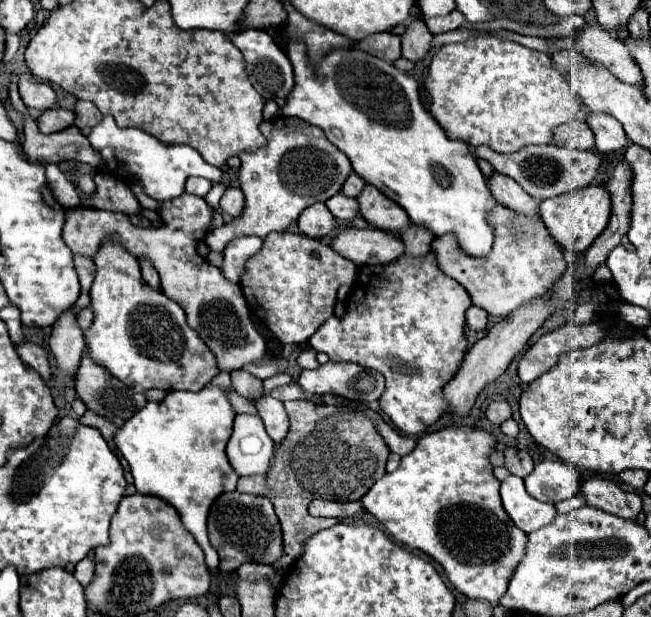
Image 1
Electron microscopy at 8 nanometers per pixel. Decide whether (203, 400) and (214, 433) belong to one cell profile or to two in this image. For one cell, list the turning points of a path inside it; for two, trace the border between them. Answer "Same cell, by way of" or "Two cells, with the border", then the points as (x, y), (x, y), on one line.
Same cell, by way of (205, 421)

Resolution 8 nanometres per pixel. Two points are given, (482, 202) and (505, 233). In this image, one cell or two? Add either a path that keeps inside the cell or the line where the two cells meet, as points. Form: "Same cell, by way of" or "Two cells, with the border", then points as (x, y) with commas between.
Two cells, with the border (435, 238), (452, 234), (458, 242), (458, 247), (470, 257), (487, 257), (492, 250), (495, 239), (494, 228), (489, 218), (492, 211), (499, 204)

